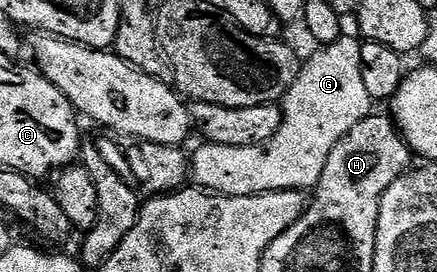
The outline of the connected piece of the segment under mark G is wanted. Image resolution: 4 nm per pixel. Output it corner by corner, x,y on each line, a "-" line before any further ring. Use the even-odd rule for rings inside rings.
351,34
341,36
338,42
325,44
309,60
303,61
294,86
284,95
282,107
284,122
278,134
265,144
258,146
222,146
221,144
201,143
201,148
190,156
190,172
199,187
218,192
222,196
256,196
260,192
294,192
315,189
322,178
323,168
327,165
331,151
344,136
350,134
358,123
373,111
374,101
366,94
362,82
361,41

